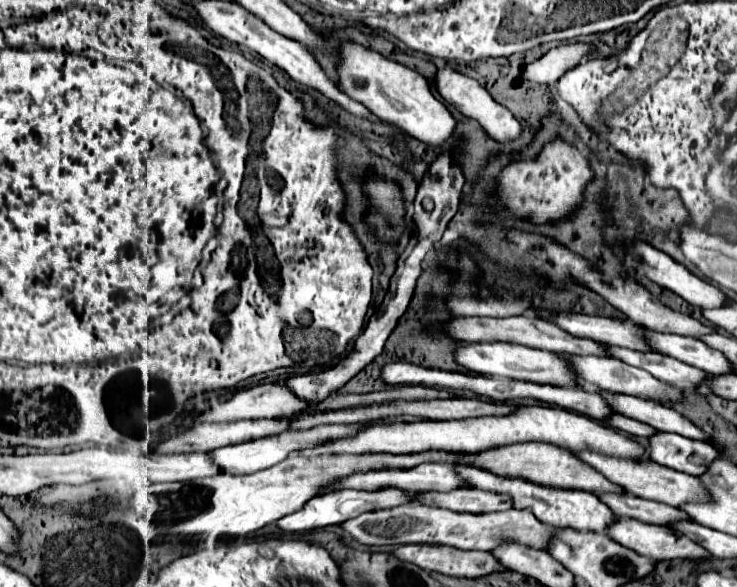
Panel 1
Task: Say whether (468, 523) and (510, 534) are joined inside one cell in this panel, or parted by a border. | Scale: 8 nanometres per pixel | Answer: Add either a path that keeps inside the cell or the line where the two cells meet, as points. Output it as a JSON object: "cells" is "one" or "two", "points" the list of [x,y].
{"cells":"one","points":[[505,530]]}

